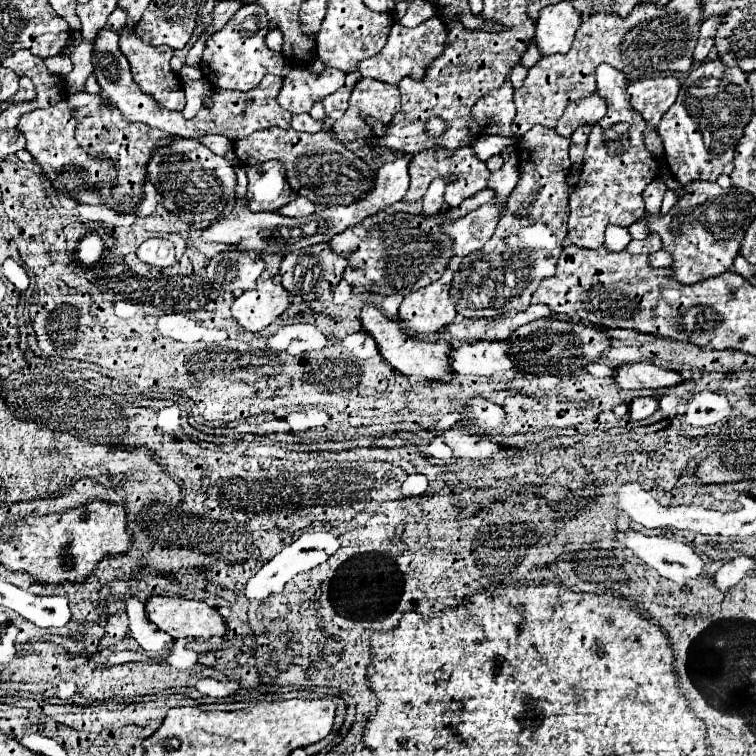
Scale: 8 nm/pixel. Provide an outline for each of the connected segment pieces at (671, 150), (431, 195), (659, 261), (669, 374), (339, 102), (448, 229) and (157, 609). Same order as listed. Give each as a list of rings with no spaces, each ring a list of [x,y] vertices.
[[[720,60],[698,64],[682,82],[674,106],[664,114],[658,126],[666,162],[674,178],[680,184],[688,184],[692,180],[716,182],[720,174],[730,174],[738,140],[752,114],[752,92],[744,72],[738,68],[724,68]]]
[[[442,178],[434,180],[430,186],[428,186],[428,192],[424,194],[422,198],[422,216],[436,216],[440,208],[444,208],[444,186],[446,182]]]
[[[658,250],[654,254],[648,254],[648,258],[650,258],[650,264],[654,268],[660,268],[660,266],[668,268],[672,264],[672,256],[668,256],[668,252],[664,252],[664,250]]]
[[[626,364],[618,368],[614,380],[620,388],[660,390],[664,388],[664,382],[674,382],[674,372],[652,364]]]
[[[342,86],[336,94],[332,94],[332,96],[324,98],[324,100],[322,100],[322,104],[324,104],[326,114],[330,114],[330,112],[332,112],[332,110],[336,110],[336,108],[346,110],[346,108],[348,108],[348,98],[350,98],[350,88],[346,88],[346,86]]]
[[[484,204],[457,220],[442,222],[442,230],[452,238],[452,260],[460,260],[480,250],[500,220],[500,210],[494,204]]]
[[[154,596],[146,602],[146,614],[158,630],[164,630],[172,638],[212,638],[212,636],[226,636],[226,622],[220,612],[208,606],[202,600],[186,600],[180,596]]]

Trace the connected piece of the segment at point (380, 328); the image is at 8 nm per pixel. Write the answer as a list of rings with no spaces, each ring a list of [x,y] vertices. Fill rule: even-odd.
[[[368,304],[362,310],[362,324],[366,328],[366,332],[376,340],[380,354],[404,376],[418,376],[418,378],[426,378],[426,380],[444,380],[444,376],[452,374],[452,366],[450,366],[450,344],[446,344],[444,340],[438,342],[418,342],[408,338],[396,322],[388,320],[386,316],[382,316],[382,312],[374,306]]]

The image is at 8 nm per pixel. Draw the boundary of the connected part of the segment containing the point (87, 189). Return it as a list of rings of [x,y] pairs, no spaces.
[[[68,98],[56,102],[56,106],[44,108],[44,110],[32,110],[28,114],[22,114],[16,126],[26,136],[26,150],[34,156],[38,166],[44,170],[48,182],[58,194],[64,194],[78,204],[94,204],[100,206],[100,202],[108,204],[112,200],[112,186],[116,180],[116,166],[110,160],[92,158],[86,154],[80,144],[74,138],[76,130],[76,118],[72,116],[72,108],[68,106]]]

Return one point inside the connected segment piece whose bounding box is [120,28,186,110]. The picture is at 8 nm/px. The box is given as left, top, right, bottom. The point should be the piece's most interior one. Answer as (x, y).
(150, 65)

